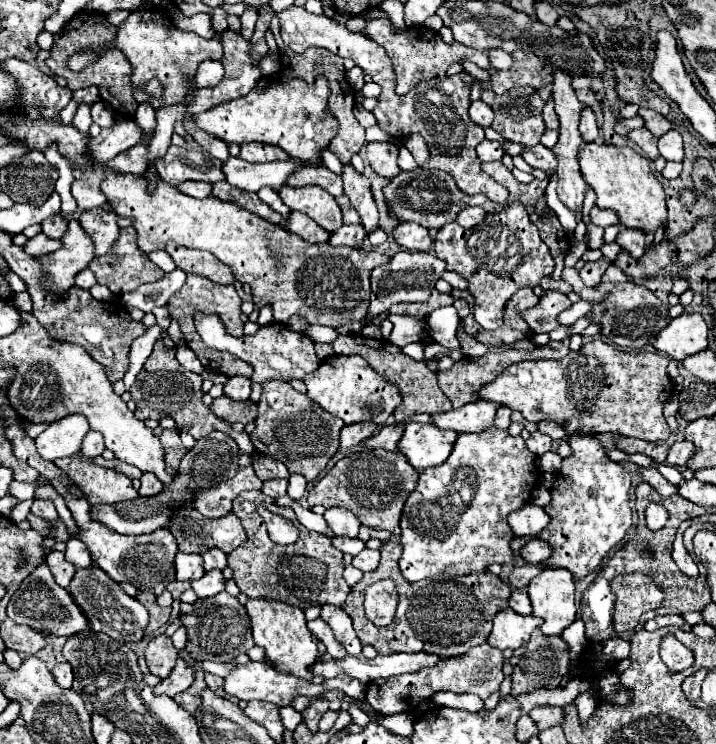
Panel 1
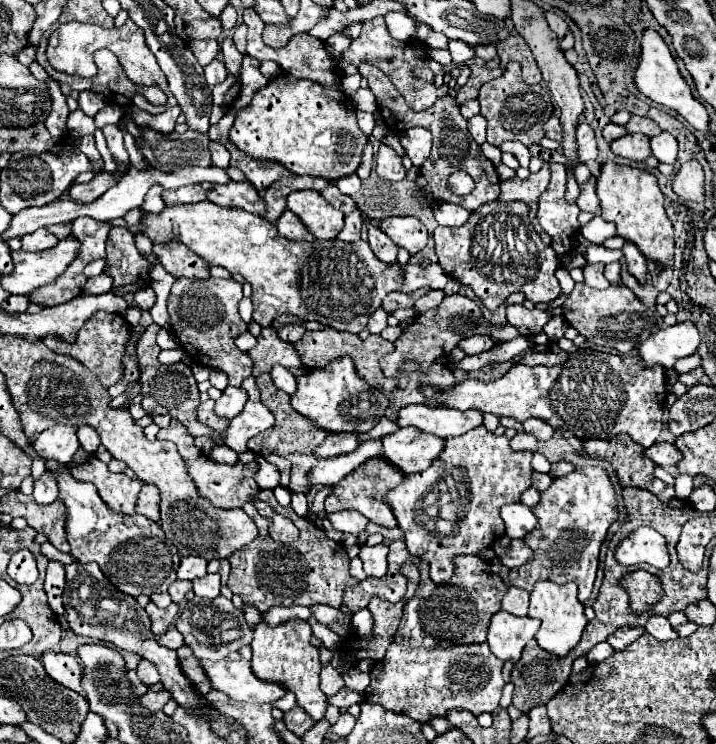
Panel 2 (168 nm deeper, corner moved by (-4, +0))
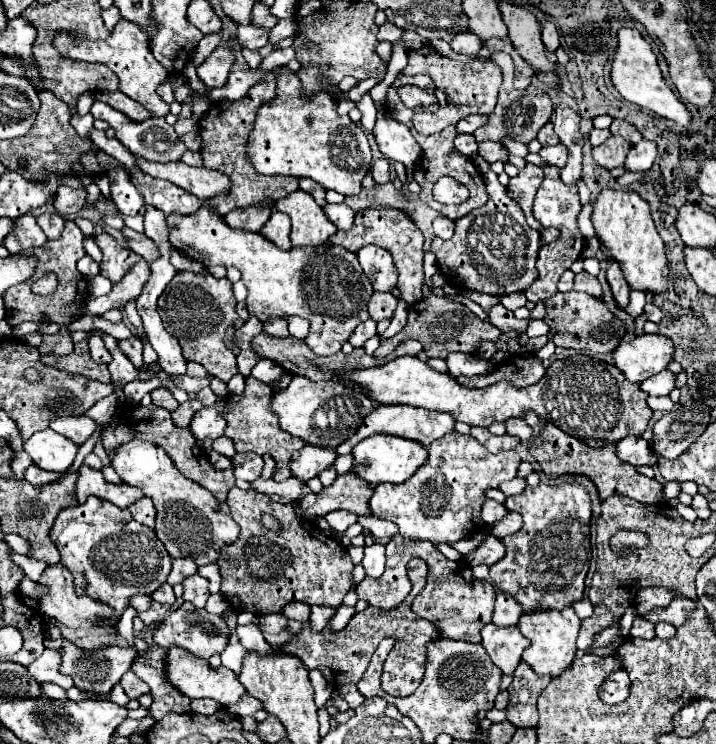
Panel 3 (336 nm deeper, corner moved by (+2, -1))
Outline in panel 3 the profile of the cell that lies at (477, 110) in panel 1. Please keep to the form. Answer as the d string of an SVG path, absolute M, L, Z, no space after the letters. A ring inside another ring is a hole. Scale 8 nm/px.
M460 134L454 140L454 146L458 148L458 152L462 152L462 156L466 158L474 158L476 156L476 140L472 134Z

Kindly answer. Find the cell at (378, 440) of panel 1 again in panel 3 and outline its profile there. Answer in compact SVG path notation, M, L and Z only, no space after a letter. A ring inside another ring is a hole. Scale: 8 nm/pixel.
M254 480L252 484L254 492L260 492L264 496L268 496L272 502L282 502L282 504L290 504L294 500L298 500L302 496L302 488L306 484L302 484L300 480L286 480L286 482L276 482L276 480Z

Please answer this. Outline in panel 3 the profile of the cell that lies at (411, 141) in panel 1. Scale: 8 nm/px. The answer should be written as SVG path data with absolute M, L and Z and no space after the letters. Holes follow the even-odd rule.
M378 112L372 130L378 150L388 158L402 162L404 166L414 166L422 158L422 148L410 134L410 128L396 122L392 116Z

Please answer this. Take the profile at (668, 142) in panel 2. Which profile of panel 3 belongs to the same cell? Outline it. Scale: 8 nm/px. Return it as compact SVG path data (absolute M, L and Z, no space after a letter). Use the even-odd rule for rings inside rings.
M640 140L630 148L624 168L628 172L646 172L652 168L654 160L656 160L656 144L648 140Z

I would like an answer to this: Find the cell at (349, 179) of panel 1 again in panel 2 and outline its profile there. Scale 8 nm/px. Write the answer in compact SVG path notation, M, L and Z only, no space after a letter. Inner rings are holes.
M362 213L362 219L368 225L368 243L370 243L372 251L376 253L376 257L384 263L394 263L398 247L388 239L388 235L384 235L380 231L380 227L376 223L372 223L372 219L368 219L368 215Z

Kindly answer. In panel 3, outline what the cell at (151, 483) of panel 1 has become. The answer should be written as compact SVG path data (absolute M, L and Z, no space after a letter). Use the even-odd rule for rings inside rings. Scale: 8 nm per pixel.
M144 496L142 500L134 502L128 510L132 512L132 518L134 518L136 522L140 522L140 524L144 524L144 526L148 526L148 528L154 528L156 510L154 510L154 504L152 504L152 500L150 500L150 498L146 498L146 496Z

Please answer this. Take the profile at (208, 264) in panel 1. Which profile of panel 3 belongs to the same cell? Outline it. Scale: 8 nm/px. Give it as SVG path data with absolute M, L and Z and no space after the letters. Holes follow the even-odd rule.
M128 226L122 228L122 234L124 234L126 242L128 242L128 248L130 248L132 252L140 254L146 262L152 262L154 258L158 258L158 248L154 246L154 242L152 242L150 238L146 238L144 234L138 234L138 232L130 230Z

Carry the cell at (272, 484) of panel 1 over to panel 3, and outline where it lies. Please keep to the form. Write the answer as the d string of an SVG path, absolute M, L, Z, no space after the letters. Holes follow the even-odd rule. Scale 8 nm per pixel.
M242 452L242 454L234 454L232 456L232 466L234 466L236 478L252 482L252 480L260 478L264 462L262 462L262 456L258 456L258 454Z

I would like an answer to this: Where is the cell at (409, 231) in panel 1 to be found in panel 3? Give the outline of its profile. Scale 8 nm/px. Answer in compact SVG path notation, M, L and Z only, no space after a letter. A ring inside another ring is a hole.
M378 206L378 208L366 208L366 212L356 212L354 226L350 230L338 230L330 244L342 246L350 252L358 252L360 248L368 244L376 244L384 250L388 250L394 258L394 264L398 268L398 290L402 298L412 306L418 300L422 300L422 282L424 282L424 270L422 270L422 258L424 258L424 236L418 230L418 226L402 212L390 206Z

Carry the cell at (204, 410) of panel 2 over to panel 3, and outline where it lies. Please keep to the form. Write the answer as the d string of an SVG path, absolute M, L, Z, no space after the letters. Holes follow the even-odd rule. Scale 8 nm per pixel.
M188 400L184 404L180 404L174 412L172 412L172 420L176 426L182 426L182 428L188 428L192 416L202 408L202 402L200 400Z

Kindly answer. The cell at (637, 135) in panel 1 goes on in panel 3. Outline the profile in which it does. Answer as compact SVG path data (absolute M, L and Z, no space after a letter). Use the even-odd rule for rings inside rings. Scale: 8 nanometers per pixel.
M610 136L604 144L592 148L592 158L596 164L600 164L602 168L618 168L624 164L626 160L626 154L630 150L630 142L626 142L624 138L620 136Z

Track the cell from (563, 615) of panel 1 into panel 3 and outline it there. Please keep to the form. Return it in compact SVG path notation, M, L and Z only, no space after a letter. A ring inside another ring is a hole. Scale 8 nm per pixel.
M568 606L562 610L542 610L532 614L522 614L518 622L520 632L530 640L530 648L524 652L522 660L538 674L538 676L560 676L566 668L570 668L576 656L576 638L580 630L580 618Z

